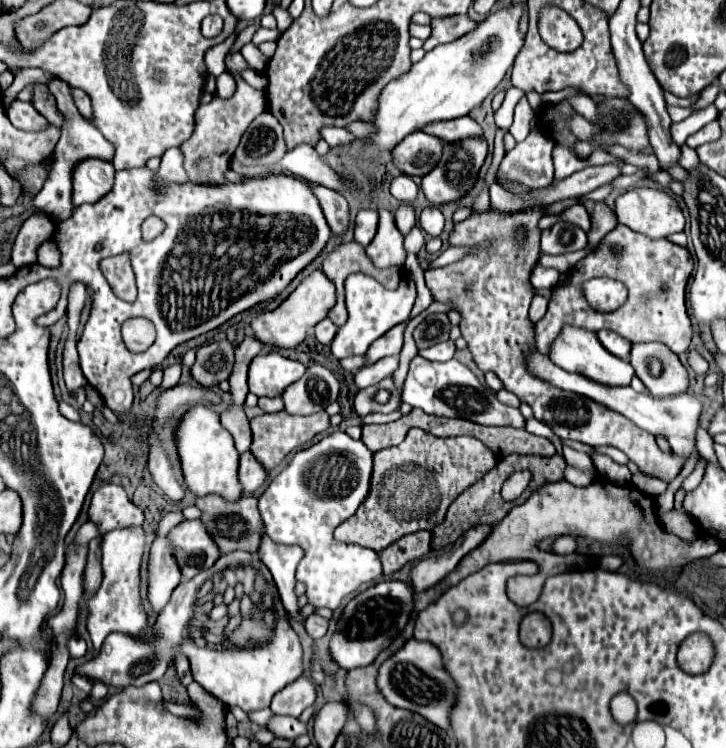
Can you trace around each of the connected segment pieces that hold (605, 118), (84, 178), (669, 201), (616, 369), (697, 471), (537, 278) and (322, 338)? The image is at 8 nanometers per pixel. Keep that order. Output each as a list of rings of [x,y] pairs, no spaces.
[[[606,98],[598,104],[598,114],[600,118],[594,126],[598,126],[600,132],[590,138],[594,150],[606,150],[616,144],[636,154],[652,150],[648,142],[648,124],[628,100]]]
[[[86,158],[80,164],[76,164],[76,168],[72,170],[72,204],[82,206],[98,202],[98,198],[104,198],[104,194],[112,190],[114,172],[116,170],[110,162],[98,158]]]
[[[632,188],[616,198],[616,218],[620,224],[632,228],[634,232],[640,232],[648,238],[668,238],[674,232],[682,232],[686,226],[684,214],[678,206],[678,202],[668,196],[664,190],[652,190],[652,188]]]
[[[566,326],[562,330],[562,334],[556,338],[556,342],[552,344],[552,352],[550,352],[550,360],[572,372],[572,374],[584,374],[586,378],[592,378],[592,382],[600,382],[604,386],[630,386],[632,378],[634,378],[634,370],[630,366],[630,362],[616,358],[614,354],[610,354],[600,340],[596,338],[594,332],[588,330],[578,330],[574,326]]]
[[[700,462],[696,468],[694,468],[694,472],[682,482],[682,488],[686,492],[690,492],[700,484],[700,480],[702,480],[702,474],[704,474],[704,468],[706,468],[706,462]]]
[[[540,264],[532,270],[532,278],[530,278],[534,288],[554,288],[558,280],[560,280],[560,272],[556,268],[544,268]]]
[[[324,318],[316,328],[314,328],[314,336],[316,336],[316,340],[320,342],[320,344],[330,344],[332,342],[332,338],[334,338],[334,334],[336,334],[336,326],[328,320],[328,318]]]

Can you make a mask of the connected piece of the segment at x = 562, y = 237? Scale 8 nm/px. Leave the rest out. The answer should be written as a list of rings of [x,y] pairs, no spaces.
[[[558,220],[552,228],[542,232],[542,252],[546,254],[576,252],[582,250],[586,244],[588,244],[586,232],[568,220]]]

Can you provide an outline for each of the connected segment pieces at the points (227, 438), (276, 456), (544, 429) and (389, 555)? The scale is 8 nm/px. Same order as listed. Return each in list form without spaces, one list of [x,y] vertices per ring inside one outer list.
[[[194,406],[180,422],[178,432],[178,454],[182,460],[186,486],[196,494],[220,494],[226,500],[238,500],[242,496],[242,488],[238,484],[238,452],[234,448],[232,434],[222,428],[218,414],[206,406]]]
[[[324,410],[322,412],[316,412],[316,414],[310,414],[310,416],[292,416],[288,412],[276,412],[272,416],[270,414],[262,414],[262,416],[252,418],[250,420],[250,426],[252,426],[252,436],[254,436],[254,442],[252,442],[250,452],[264,466],[264,470],[270,472],[288,454],[292,454],[298,446],[310,442],[318,432],[328,430],[330,428],[330,416]]]
[[[536,418],[526,420],[526,430],[528,430],[528,432],[532,432],[532,434],[544,436],[544,438],[548,438],[548,440],[556,442],[556,434],[550,430],[550,426],[546,426],[544,422],[540,422],[540,420],[536,420]]]
[[[424,530],[424,532],[408,534],[406,538],[400,538],[386,550],[378,552],[384,574],[390,576],[390,574],[398,572],[402,566],[406,566],[408,562],[420,560],[422,556],[426,556],[430,552],[430,540],[432,540],[432,534]]]

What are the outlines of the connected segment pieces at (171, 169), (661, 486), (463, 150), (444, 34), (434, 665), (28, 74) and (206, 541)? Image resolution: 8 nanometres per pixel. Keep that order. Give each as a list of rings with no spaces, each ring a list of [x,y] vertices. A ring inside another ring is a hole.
[[[168,148],[162,154],[162,164],[156,172],[156,182],[172,186],[172,184],[184,184],[186,182],[186,172],[182,166],[184,158],[178,148]]]
[[[632,474],[631,483],[639,491],[655,497],[664,493],[668,486],[664,481],[645,476],[644,474]]]
[[[484,138],[446,144],[442,160],[438,162],[438,166],[422,178],[422,192],[424,192],[426,200],[430,202],[430,206],[436,208],[436,206],[442,206],[448,202],[458,202],[468,190],[472,190],[486,156],[488,156],[488,148],[486,148]]]
[[[456,14],[456,16],[448,16],[448,18],[434,18],[432,20],[432,36],[424,42],[424,50],[432,50],[438,44],[454,42],[460,36],[468,34],[476,26],[478,26],[478,22],[474,22],[468,14]]]
[[[410,638],[392,658],[380,666],[378,688],[390,704],[418,712],[432,724],[450,732],[450,710],[456,706],[458,686],[446,672],[440,650],[434,644]]]
[[[22,68],[22,70],[18,72],[18,76],[14,78],[14,84],[12,84],[8,90],[2,92],[2,102],[4,102],[4,106],[8,106],[8,104],[14,100],[14,96],[16,96],[26,84],[34,84],[34,82],[46,84],[48,78],[52,78],[52,74],[48,74],[48,72],[40,70],[40,68]]]
[[[186,520],[168,536],[172,538],[180,570],[186,576],[192,576],[202,568],[210,568],[220,558],[220,548],[212,542],[200,520]]]

